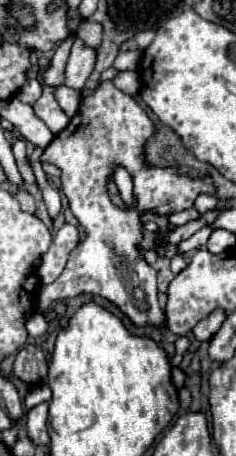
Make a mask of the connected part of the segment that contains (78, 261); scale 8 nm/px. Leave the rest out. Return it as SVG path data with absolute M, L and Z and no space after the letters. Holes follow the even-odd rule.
M99 80L93 94L81 98L79 112L71 118L69 126L45 148L41 160L51 162L61 170L61 190L69 200L73 216L85 228L85 238L71 250L61 276L51 284L41 286L35 312L43 314L51 302L87 292L117 304L137 326L161 326L165 322L157 302L157 272L139 252L143 240L141 216L145 212L169 216L187 210L199 194L213 196L217 188L211 176L191 178L179 174L175 166L147 166L143 158L145 142L155 132L155 124L133 96L115 88L111 80ZM119 166L123 166L133 180L135 202L127 206L113 204L107 192L107 182Z

